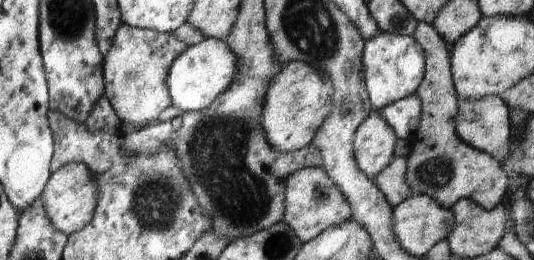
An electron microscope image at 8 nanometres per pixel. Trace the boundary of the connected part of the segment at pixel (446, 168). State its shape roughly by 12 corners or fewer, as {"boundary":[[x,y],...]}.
{"boundary":[[418,22],[423,107],[405,183],[450,209],[490,210],[506,168],[457,137],[459,98],[446,40]]}

